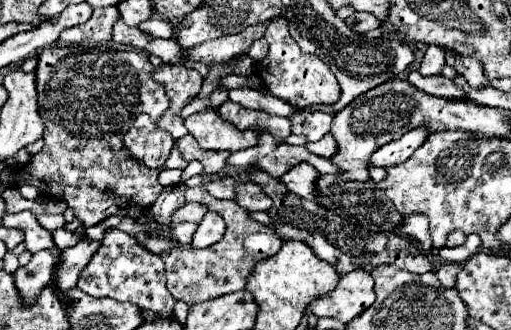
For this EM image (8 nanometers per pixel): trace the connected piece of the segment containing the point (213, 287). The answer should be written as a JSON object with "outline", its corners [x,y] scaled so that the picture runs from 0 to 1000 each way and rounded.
{"outline":[[[401,561],[389,567],[362,567],[362,609],[366,615],[401,615],[413,627],[413,639],[425,639],[432,658],[440,658],[444,700],[440,718],[401,755],[378,755],[378,748],[339,748],[327,773],[315,773],[323,791],[323,827],[327,827],[327,876],[342,906],[362,912],[366,924],[382,924],[405,906],[421,906],[429,894],[460,888],[479,876],[483,833],[499,809],[507,785],[530,779],[542,767],[554,742],[554,724],[538,712],[530,688],[511,682],[499,670],[476,627],[468,627],[460,609],[429,609],[417,603]]]}

